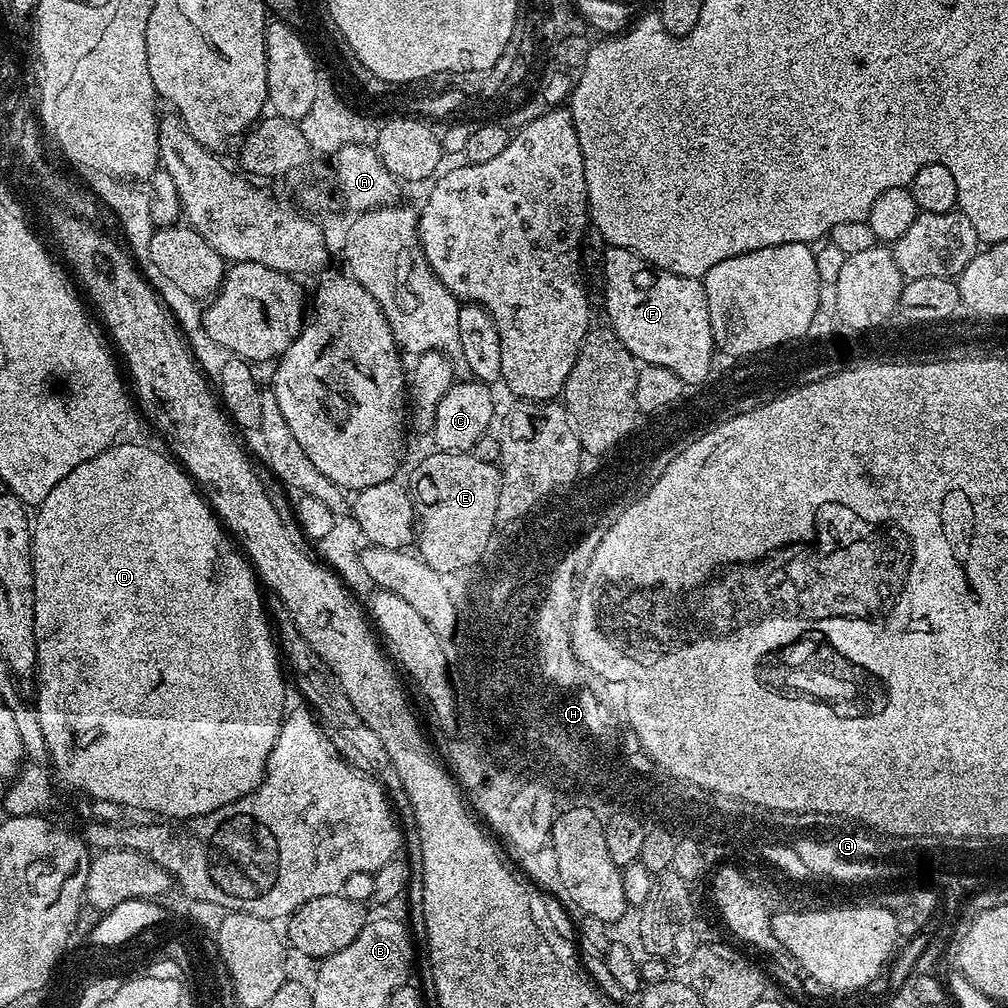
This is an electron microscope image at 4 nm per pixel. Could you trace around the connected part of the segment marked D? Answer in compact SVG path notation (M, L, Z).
M117 442L102 454L82 462L46 498L38 505L37 514L34 516L32 529L32 593L34 594L34 638L36 639L36 700L34 707L38 714L38 722L42 722L42 734L46 734L46 746L50 750L52 759L51 767L56 768L55 775L64 779L64 784L69 789L76 789L76 780L84 780L85 797L91 799L106 799L109 802L120 804L121 809L141 808L144 812L161 812L161 817L175 818L183 822L193 820L195 816L205 816L246 794L250 794L260 784L260 779L264 776L264 768L268 764L268 755L274 746L274 742L280 733L280 723L284 721L284 672L280 669L280 656L276 653L276 644L272 641L272 628L268 625L268 616L264 613L264 600L260 597L262 593L258 577L249 561L238 551L237 545L230 539L229 533L223 524L220 523L217 515L212 510L212 505L204 499L201 491L196 485L188 488L188 483L193 479L184 471L183 467L171 455L163 451L155 452L152 448L147 448L144 444L123 444Z

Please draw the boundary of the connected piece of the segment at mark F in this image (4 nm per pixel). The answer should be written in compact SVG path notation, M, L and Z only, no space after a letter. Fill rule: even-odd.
M609 247L604 256L604 308L608 311L607 323L612 332L630 350L630 354L641 356L656 366L666 366L674 374L689 379L700 380L704 372L714 372L712 355L718 349L710 330L710 310L706 306L706 290L700 280L686 278L682 274L654 268L625 248Z

